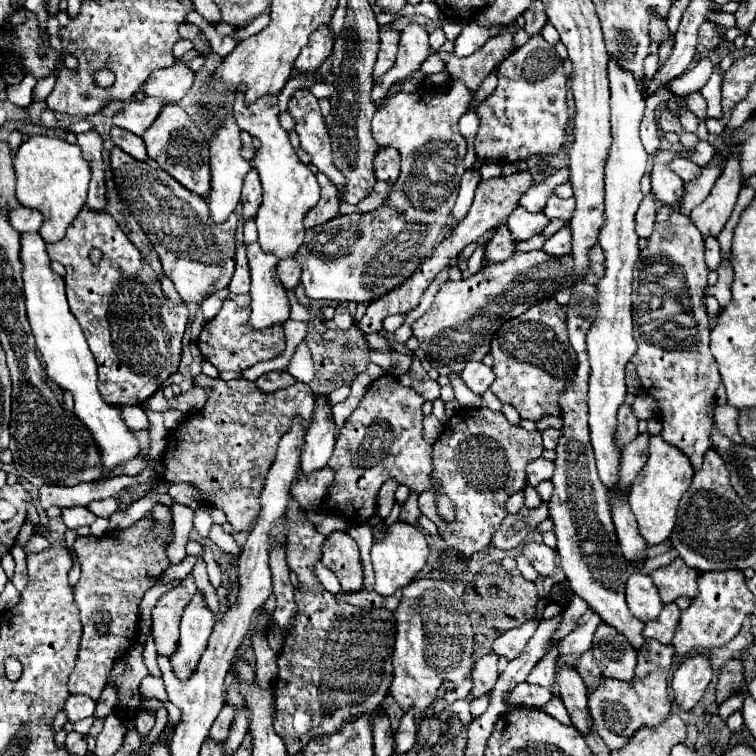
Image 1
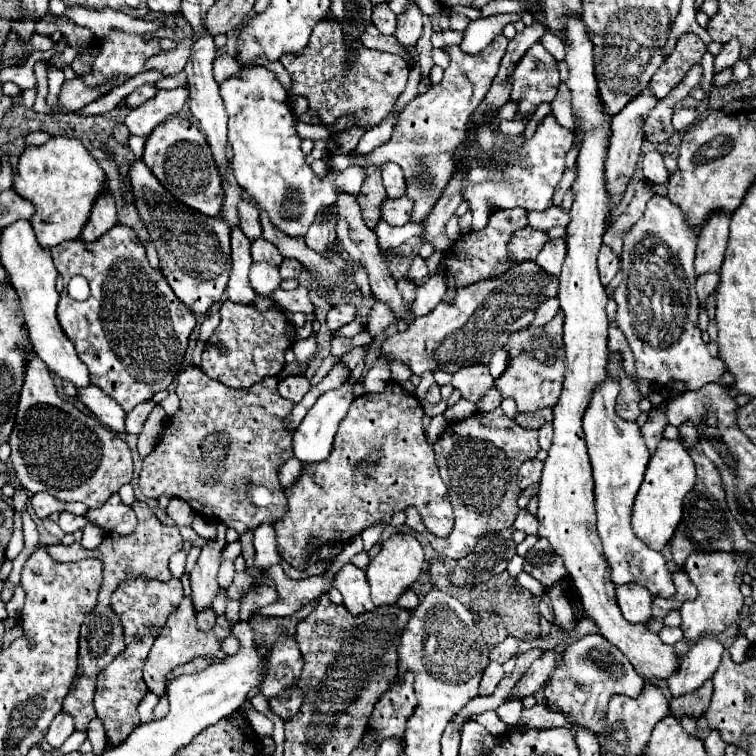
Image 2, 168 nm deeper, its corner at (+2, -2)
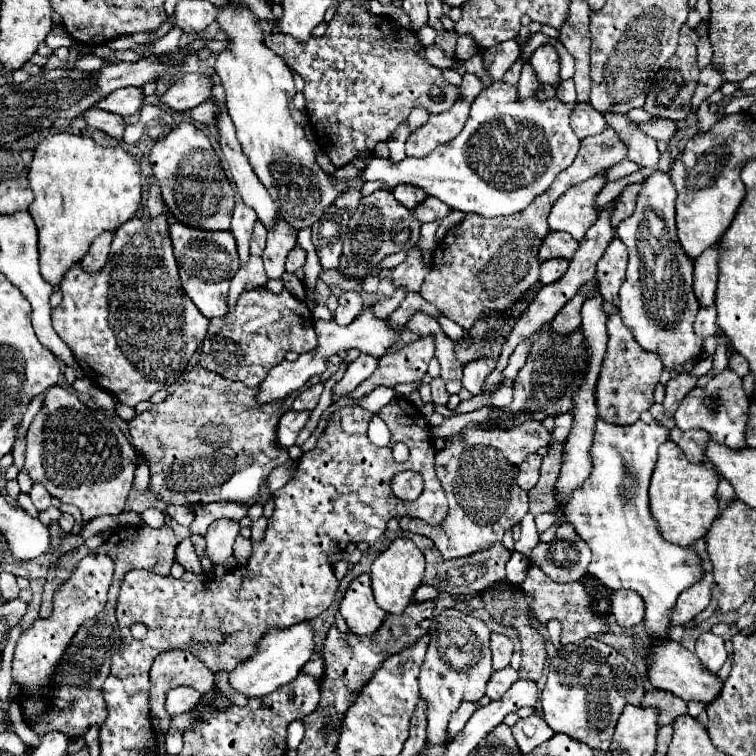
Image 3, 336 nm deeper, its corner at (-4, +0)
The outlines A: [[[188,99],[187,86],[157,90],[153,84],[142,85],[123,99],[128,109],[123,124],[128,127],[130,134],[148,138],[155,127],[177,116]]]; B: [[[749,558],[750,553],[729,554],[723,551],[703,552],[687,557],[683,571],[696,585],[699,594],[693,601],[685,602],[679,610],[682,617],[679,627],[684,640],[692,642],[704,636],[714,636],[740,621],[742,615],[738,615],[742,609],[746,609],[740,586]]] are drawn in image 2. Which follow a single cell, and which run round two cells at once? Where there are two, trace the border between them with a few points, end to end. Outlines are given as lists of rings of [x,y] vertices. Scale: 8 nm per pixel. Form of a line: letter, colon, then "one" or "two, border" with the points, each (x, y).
A: two, border (157, 90), (145, 102), (128, 110)
B: one

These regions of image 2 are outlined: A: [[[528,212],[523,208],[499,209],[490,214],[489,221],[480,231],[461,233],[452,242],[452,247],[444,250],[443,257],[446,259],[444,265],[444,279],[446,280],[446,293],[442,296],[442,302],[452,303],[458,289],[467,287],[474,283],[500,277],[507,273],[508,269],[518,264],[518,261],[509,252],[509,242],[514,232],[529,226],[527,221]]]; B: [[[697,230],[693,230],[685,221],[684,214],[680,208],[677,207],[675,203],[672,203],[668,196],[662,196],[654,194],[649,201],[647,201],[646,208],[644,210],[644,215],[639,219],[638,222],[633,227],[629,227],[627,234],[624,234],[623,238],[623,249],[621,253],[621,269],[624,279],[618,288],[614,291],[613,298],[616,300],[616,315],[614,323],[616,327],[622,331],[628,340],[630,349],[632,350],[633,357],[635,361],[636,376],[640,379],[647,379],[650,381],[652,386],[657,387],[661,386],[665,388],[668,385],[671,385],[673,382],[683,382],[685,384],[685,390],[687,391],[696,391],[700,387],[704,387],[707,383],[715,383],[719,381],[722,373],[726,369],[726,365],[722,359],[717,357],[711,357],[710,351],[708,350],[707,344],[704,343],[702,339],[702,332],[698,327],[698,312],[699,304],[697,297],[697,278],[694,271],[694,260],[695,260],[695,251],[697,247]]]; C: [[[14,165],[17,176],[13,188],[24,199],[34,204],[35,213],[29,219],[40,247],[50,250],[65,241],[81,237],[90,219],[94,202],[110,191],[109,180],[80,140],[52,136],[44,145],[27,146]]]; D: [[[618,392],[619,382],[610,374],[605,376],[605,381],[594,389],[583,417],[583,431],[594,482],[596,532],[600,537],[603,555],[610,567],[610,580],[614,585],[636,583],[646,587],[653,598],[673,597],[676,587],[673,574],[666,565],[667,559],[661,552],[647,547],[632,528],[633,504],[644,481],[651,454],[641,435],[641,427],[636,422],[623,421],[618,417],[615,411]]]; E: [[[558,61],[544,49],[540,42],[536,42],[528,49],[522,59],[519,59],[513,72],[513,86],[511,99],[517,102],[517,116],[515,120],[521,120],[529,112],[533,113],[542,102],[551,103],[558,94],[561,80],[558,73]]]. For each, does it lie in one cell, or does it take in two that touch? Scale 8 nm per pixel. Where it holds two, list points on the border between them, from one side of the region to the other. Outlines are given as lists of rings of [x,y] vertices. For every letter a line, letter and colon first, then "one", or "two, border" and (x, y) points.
A: one
B: one
C: one
D: one
E: one

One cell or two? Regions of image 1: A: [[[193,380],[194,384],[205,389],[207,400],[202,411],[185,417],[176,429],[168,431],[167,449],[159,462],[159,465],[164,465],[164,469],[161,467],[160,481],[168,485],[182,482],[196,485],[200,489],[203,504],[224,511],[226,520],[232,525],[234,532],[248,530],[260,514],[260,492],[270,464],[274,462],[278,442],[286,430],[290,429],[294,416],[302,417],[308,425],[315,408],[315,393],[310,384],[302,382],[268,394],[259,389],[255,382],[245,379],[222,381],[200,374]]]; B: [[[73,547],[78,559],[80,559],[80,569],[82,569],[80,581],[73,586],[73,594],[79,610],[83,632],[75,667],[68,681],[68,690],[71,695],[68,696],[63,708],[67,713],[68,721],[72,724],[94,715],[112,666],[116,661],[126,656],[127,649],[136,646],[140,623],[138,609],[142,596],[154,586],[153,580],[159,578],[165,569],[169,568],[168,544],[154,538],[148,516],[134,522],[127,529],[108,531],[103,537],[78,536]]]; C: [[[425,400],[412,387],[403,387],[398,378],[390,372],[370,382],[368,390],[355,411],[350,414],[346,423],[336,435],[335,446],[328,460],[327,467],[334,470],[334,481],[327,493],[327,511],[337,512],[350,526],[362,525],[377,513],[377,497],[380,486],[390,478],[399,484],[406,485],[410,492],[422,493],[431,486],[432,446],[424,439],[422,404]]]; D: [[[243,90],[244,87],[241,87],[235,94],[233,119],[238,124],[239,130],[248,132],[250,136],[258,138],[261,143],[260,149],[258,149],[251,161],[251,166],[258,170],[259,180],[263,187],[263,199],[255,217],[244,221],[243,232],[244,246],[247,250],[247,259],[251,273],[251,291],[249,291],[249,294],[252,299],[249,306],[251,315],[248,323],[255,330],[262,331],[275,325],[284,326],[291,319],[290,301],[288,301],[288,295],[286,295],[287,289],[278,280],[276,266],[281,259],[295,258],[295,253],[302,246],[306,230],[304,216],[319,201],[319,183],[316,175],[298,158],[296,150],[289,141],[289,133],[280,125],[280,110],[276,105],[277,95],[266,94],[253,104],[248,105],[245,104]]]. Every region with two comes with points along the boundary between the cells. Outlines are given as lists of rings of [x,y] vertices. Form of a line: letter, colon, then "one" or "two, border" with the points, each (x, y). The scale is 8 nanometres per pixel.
A: one
B: two, border (71, 694), (85, 694), (97, 701)
C: one
D: two, border (255, 217), (257, 243), (263, 250), (274, 254), (279, 259)

